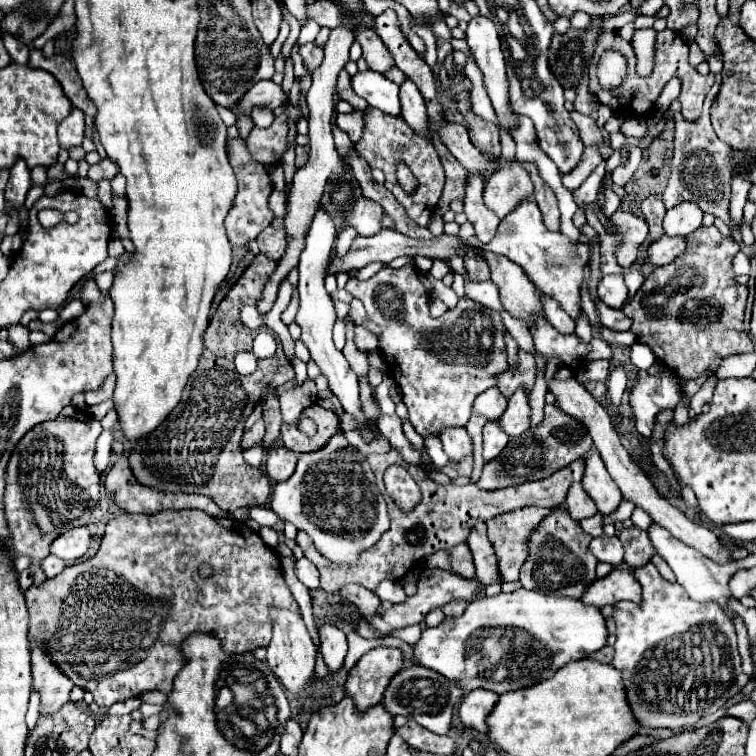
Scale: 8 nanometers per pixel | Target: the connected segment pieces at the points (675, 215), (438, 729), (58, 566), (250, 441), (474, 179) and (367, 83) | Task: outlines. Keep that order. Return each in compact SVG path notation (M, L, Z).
M681 202L665 214L663 230L667 236L689 236L703 222L703 210L695 202Z
M413 664L409 668L399 670L389 680L389 686L383 694L381 704L385 706L385 710L391 716L401 714L409 720L419 722L421 726L425 726L427 730L431 730L435 734L447 734L451 718L453 718L453 708L461 698L463 698L463 690L457 684L451 684L451 680L447 680L439 672L431 672L429 668Z
M49 554L49 556L43 560L43 570L45 570L45 574L47 574L49 578L55 578L57 574L61 574L65 566L67 566L67 564L65 564L63 560L59 560L57 556L53 556L53 554Z
M257 420L249 430L245 430L245 434L243 434L243 446L241 446L241 450L245 452L245 450L249 450L253 444L257 444L257 442L261 442L263 440L263 434L265 434L265 426L263 426L263 420Z
M475 174L469 176L467 180L467 194L465 194L465 214L467 220L475 226L475 236L479 238L481 244L489 244L491 238L497 232L499 218L483 204L481 192L483 192L483 180Z
M363 70L351 76L351 86L355 94L359 94L363 100L367 100L369 106L375 106L387 114L401 114L399 104L399 86L391 80L387 80L381 72L375 70Z

